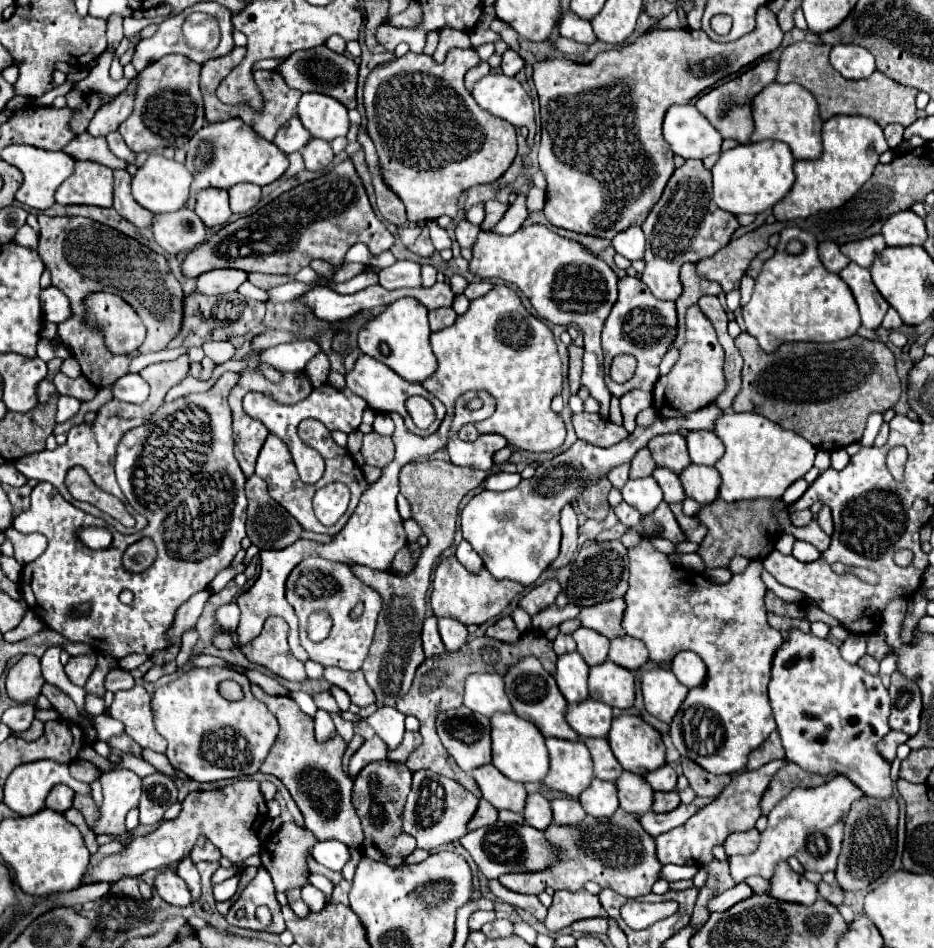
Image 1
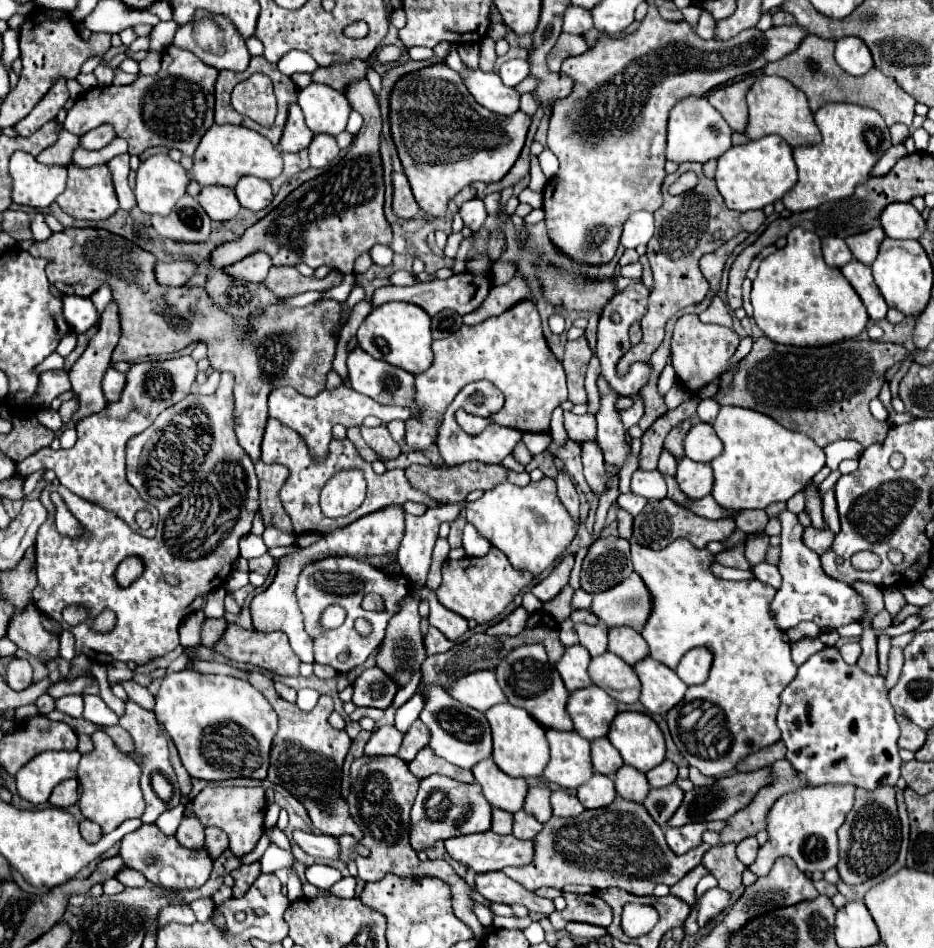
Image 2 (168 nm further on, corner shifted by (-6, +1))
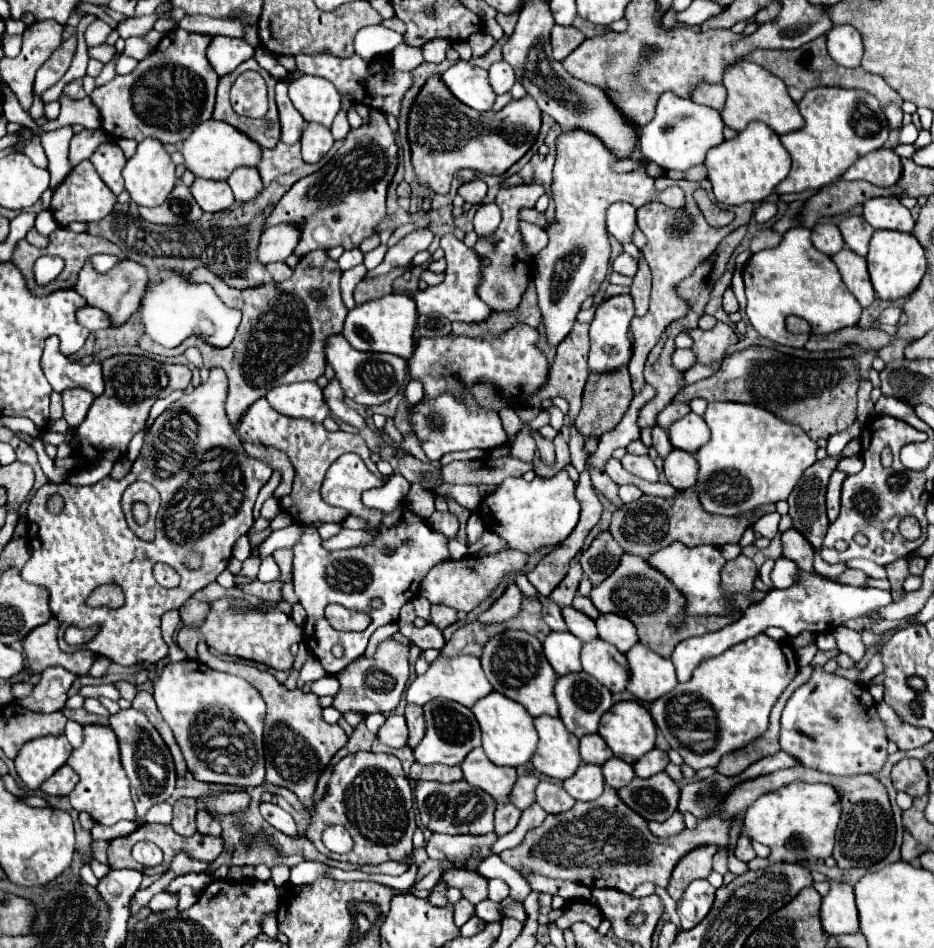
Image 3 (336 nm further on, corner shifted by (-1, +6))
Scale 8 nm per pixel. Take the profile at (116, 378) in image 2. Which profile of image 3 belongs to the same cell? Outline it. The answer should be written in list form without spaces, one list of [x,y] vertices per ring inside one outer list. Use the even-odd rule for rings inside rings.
[[[51,336],[45,341],[45,348],[41,358],[41,366],[51,388],[55,392],[65,392],[69,388],[85,388],[91,394],[103,394],[103,376],[101,364],[81,364],[71,362],[67,356],[59,354],[60,340]]]

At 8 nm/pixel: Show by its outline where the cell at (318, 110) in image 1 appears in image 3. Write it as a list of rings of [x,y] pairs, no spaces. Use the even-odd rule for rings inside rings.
[[[301,76],[289,82],[289,98],[307,122],[331,126],[341,108],[341,94],[331,82],[319,76]]]

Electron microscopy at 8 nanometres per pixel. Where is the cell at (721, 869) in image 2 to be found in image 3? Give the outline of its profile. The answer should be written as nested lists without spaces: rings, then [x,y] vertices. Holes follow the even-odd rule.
[[[721,848],[721,850],[715,854],[715,858],[713,858],[713,870],[719,872],[719,874],[727,874],[727,872],[729,872],[729,870],[727,870],[727,850],[725,850],[725,848]]]

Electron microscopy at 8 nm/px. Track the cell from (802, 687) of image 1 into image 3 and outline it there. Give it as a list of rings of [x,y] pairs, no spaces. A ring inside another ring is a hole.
[[[815,668],[807,684],[789,698],[781,716],[781,748],[813,770],[855,776],[879,772],[887,758],[887,736],[867,688]]]

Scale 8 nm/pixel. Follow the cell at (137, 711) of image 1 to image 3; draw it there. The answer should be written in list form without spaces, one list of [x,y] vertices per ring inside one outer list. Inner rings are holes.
[[[135,708],[119,710],[117,714],[109,716],[109,724],[117,734],[119,748],[121,748],[121,764],[131,780],[131,796],[135,802],[137,818],[143,818],[153,804],[165,802],[175,790],[177,774],[175,774],[171,752],[165,746],[159,732],[155,730],[155,726],[147,720],[147,716],[143,716],[143,712]]]

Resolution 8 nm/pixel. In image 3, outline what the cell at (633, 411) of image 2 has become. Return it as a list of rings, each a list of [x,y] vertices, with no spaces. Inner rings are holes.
[[[657,178],[655,180],[655,188],[659,192],[669,188],[669,186],[673,186],[673,184],[685,190],[685,198],[687,198],[685,210],[663,208],[663,204],[657,202],[657,200],[649,202],[643,208],[637,210],[637,224],[643,230],[643,234],[647,236],[647,244],[641,248],[641,252],[643,252],[643,258],[649,264],[651,274],[653,274],[653,290],[651,290],[649,312],[643,318],[633,318],[633,322],[631,322],[631,332],[635,334],[635,350],[633,350],[633,358],[629,362],[629,372],[631,372],[631,380],[633,380],[633,390],[635,392],[639,392],[643,388],[643,384],[645,384],[643,366],[645,366],[645,360],[647,360],[649,352],[659,342],[659,338],[665,332],[665,328],[673,320],[685,316],[687,310],[689,310],[687,302],[677,298],[677,292],[675,292],[677,282],[687,278],[687,276],[691,276],[691,272],[715,252],[719,242],[727,234],[731,234],[735,228],[747,224],[751,214],[753,214],[753,204],[751,202],[747,202],[743,206],[729,206],[729,210],[735,212],[735,220],[729,226],[725,226],[725,228],[713,228],[713,226],[709,226],[705,222],[699,206],[693,200],[693,190],[695,188],[705,188],[709,192],[709,196],[711,196],[711,182],[707,182],[707,180],[689,182],[689,180],[671,180],[671,178]]]

